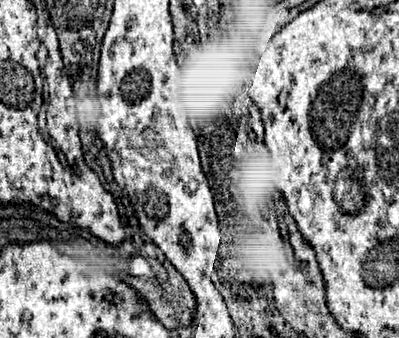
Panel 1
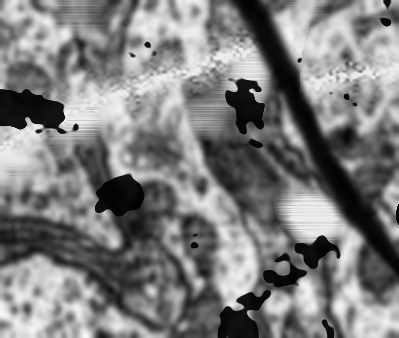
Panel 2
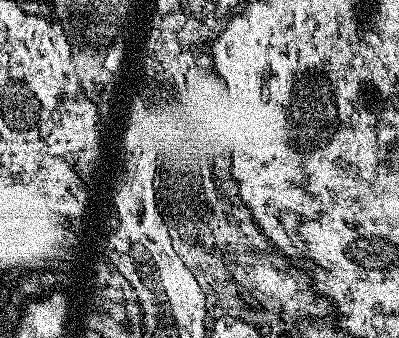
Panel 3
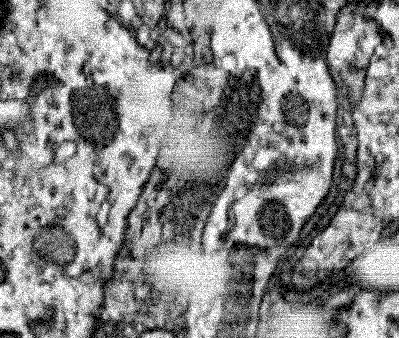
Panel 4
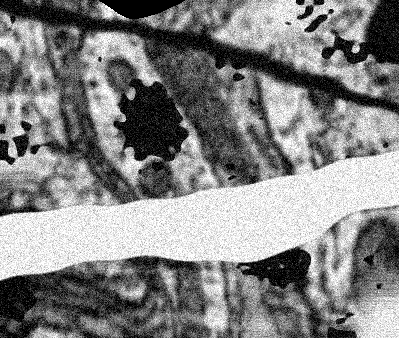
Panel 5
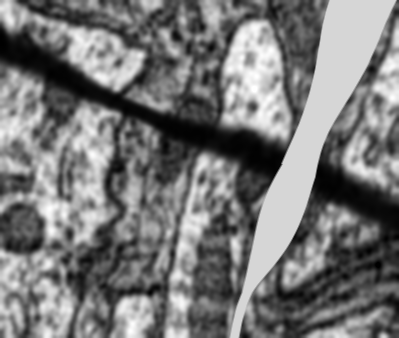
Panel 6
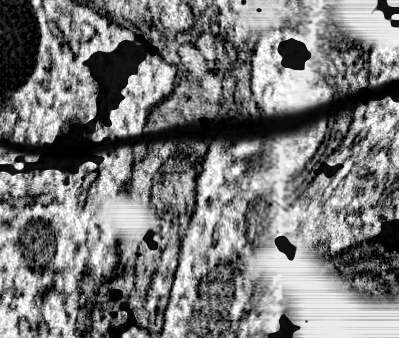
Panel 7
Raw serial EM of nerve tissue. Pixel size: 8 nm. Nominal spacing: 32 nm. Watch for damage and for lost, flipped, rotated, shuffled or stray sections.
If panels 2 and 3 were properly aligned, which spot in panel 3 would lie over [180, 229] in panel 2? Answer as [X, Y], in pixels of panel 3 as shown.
[129, 252]

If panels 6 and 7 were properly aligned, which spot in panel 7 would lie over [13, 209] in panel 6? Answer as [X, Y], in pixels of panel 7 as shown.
[28, 220]

